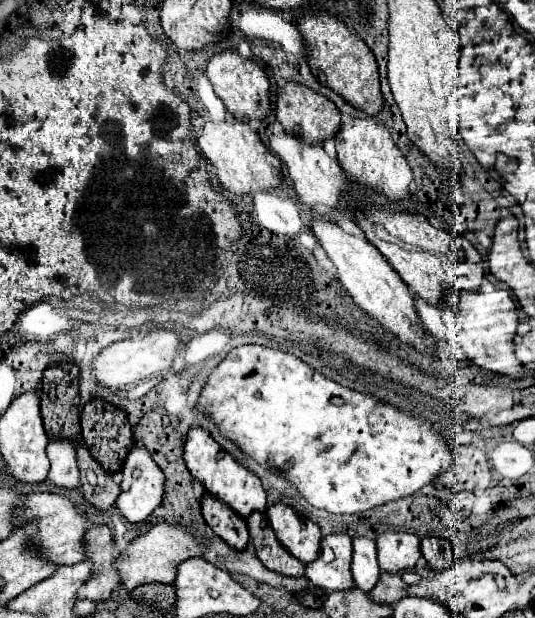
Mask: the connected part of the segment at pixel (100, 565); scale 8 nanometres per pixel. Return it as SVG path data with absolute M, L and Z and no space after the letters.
M93 526L87 530L83 542L87 560L93 562L93 572L89 576L91 580L77 590L77 596L93 602L107 600L109 594L119 588L119 574L113 568L113 558L119 554L119 550L115 550L115 542L107 526Z

